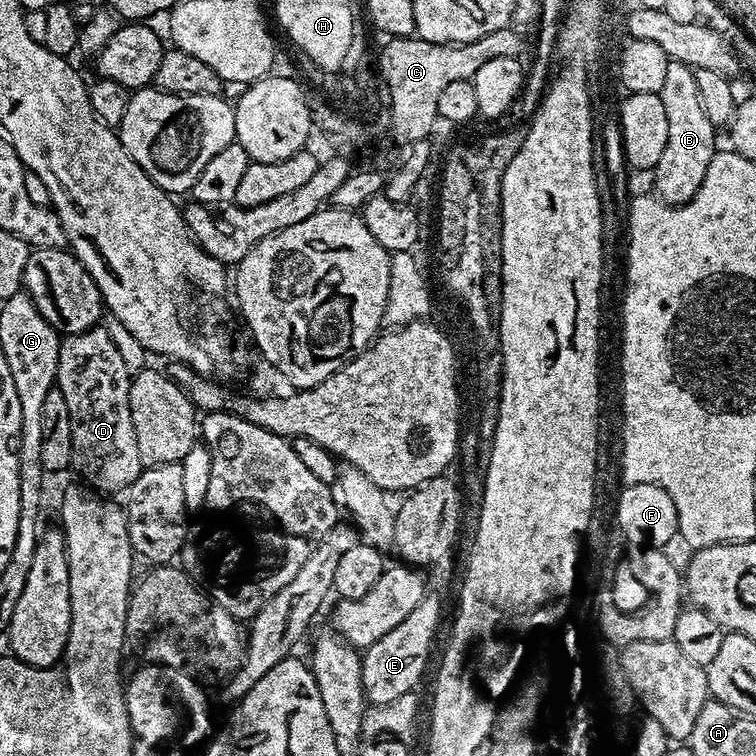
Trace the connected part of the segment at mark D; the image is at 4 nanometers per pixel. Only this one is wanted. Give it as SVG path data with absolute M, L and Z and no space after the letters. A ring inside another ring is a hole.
M95 326L80 335L65 335L61 339L55 387L60 389L62 398L66 398L66 410L70 410L71 471L77 472L83 483L101 494L123 493L142 471L138 438L134 438L134 422L130 418L131 385L132 377L126 372L118 346L108 337L107 327Z

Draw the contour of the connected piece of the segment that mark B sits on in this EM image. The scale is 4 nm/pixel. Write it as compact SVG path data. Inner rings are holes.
M669 60L666 78L662 81L662 90L659 93L662 106L666 106L666 146L654 169L654 192L666 204L687 204L702 186L702 178L706 178L706 166L710 166L713 154L718 151L718 128L713 117L702 106L696 69L692 65Z

